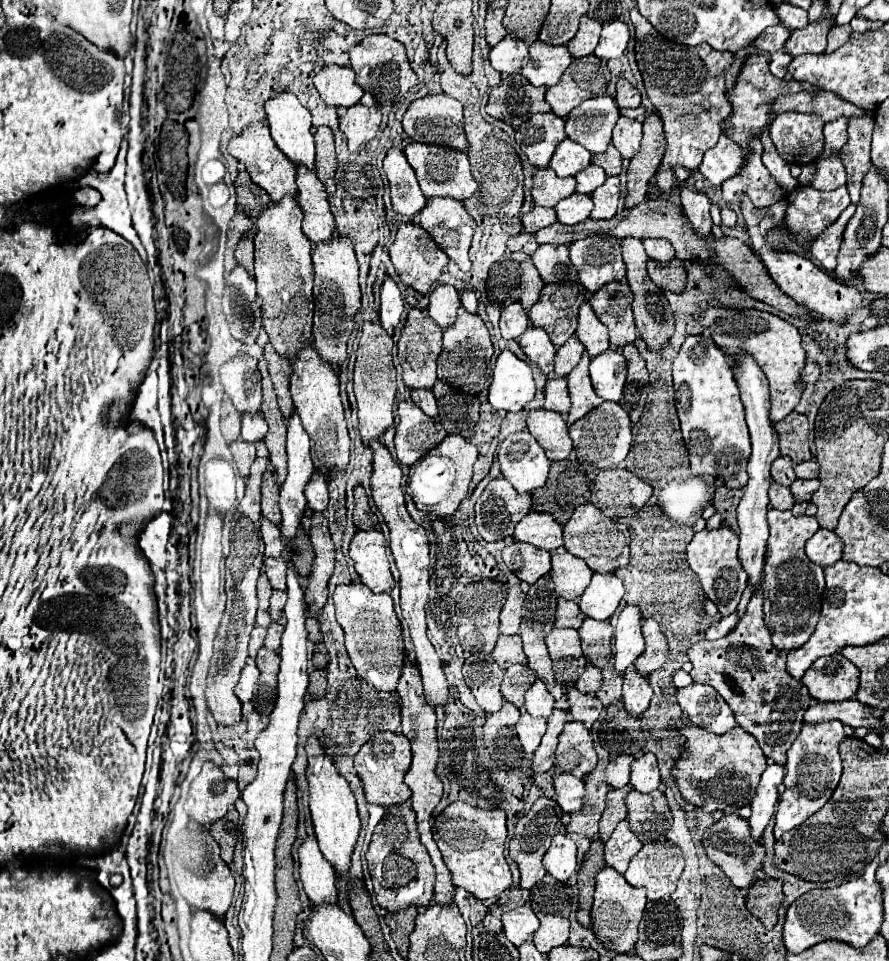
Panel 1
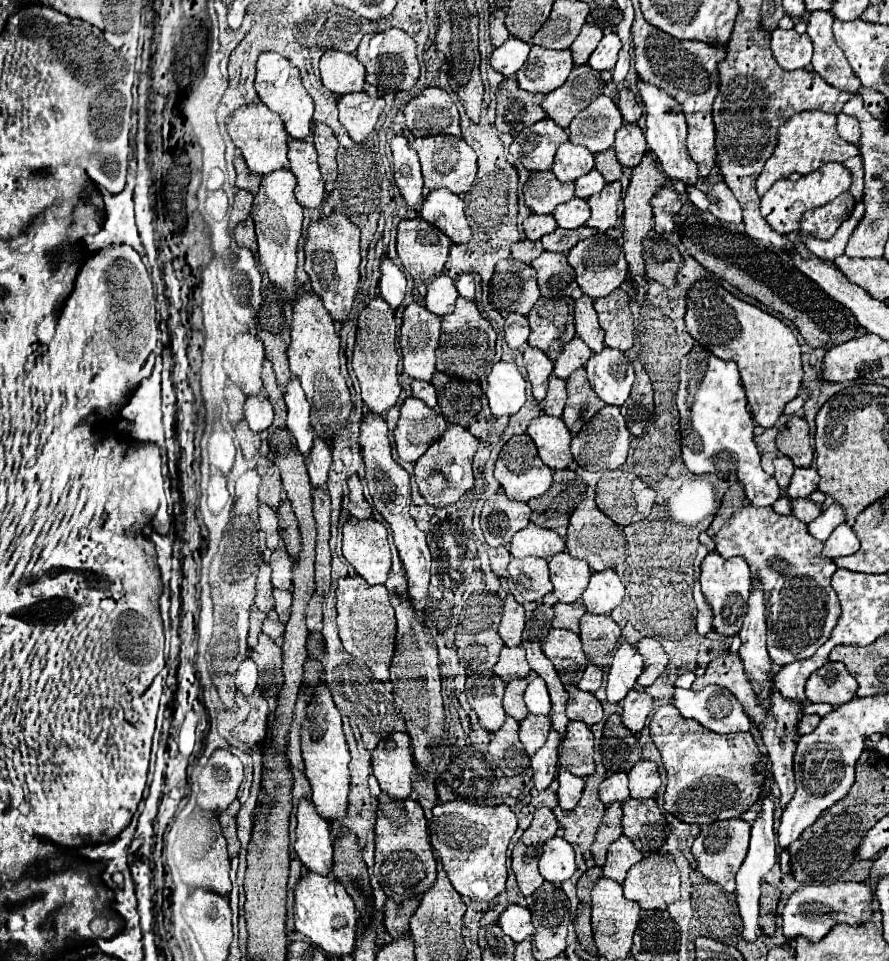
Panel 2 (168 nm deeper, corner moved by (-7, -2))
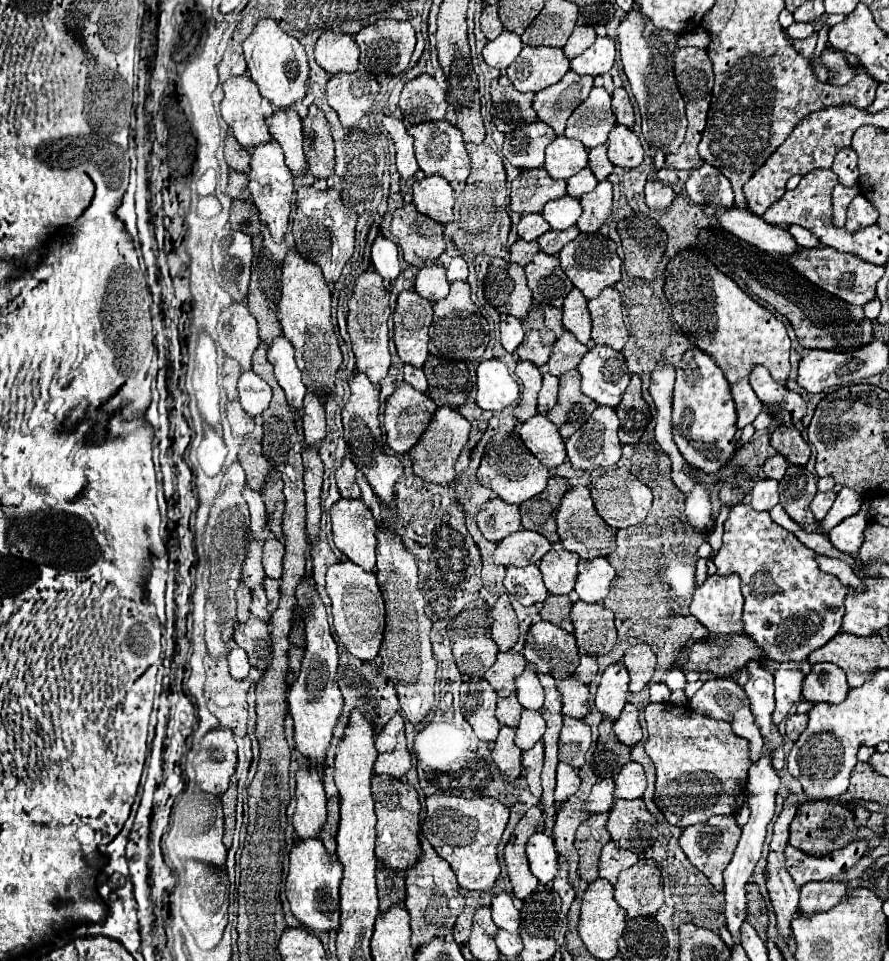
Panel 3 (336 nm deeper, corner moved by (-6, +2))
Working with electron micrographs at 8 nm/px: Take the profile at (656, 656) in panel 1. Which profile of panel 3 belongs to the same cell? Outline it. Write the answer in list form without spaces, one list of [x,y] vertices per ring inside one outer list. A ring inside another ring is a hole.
[[[645,643],[633,645],[631,649],[625,651],[621,661],[625,669],[629,669],[629,677],[631,677],[629,691],[639,693],[641,689],[645,689],[655,673],[655,663],[657,663],[657,657],[653,655],[651,647]]]

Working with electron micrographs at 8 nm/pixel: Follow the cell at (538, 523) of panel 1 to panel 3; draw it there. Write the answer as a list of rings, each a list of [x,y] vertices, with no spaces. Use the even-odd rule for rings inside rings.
[[[519,529],[513,535],[507,535],[495,549],[493,561],[495,565],[503,567],[525,567],[531,563],[539,563],[541,557],[551,549],[553,545],[535,531]]]

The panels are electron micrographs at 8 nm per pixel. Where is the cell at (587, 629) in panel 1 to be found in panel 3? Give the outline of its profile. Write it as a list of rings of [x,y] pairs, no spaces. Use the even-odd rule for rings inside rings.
[[[575,601],[571,607],[571,623],[575,627],[577,649],[581,655],[599,657],[613,649],[617,641],[613,611],[599,603]]]

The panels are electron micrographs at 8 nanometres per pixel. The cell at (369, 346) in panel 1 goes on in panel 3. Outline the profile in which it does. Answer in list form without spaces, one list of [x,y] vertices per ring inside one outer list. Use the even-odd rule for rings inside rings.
[[[375,269],[363,271],[353,285],[353,293],[349,297],[349,313],[347,313],[347,331],[351,337],[357,369],[365,373],[373,385],[379,385],[381,379],[387,375],[387,369],[391,365],[391,355],[389,355],[389,331],[387,331],[387,319],[391,315],[389,309],[389,291],[381,281],[381,275]]]

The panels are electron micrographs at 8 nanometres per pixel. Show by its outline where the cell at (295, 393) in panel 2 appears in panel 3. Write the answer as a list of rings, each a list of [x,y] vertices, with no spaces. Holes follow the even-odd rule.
[[[285,335],[275,337],[273,343],[267,347],[267,357],[271,365],[275,367],[275,377],[279,385],[283,387],[289,405],[293,405],[295,409],[301,409],[307,387],[301,381],[301,371],[295,363],[291,341]]]

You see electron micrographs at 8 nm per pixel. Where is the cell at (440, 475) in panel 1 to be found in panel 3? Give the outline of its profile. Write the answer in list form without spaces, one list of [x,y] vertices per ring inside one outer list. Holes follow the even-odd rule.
[[[437,407],[433,419],[429,421],[427,431],[421,435],[421,439],[413,445],[413,449],[409,451],[411,455],[411,463],[413,463],[413,471],[417,477],[431,481],[431,483],[449,483],[455,477],[455,461],[461,453],[461,449],[467,443],[471,431],[471,423],[455,409],[451,407]]]

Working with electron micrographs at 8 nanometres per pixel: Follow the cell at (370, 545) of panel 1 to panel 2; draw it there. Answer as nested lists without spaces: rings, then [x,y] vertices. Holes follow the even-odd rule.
[[[350,519],[344,529],[344,543],[342,543],[342,553],[346,557],[348,563],[354,565],[356,573],[360,577],[364,577],[370,585],[382,585],[388,579],[390,567],[392,567],[392,559],[390,559],[390,547],[388,547],[388,531],[382,523],[374,521],[374,519]]]

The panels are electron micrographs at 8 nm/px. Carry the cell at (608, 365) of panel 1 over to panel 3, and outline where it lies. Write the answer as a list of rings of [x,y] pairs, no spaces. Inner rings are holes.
[[[595,345],[579,363],[581,389],[597,405],[617,407],[629,385],[625,357],[605,345]]]

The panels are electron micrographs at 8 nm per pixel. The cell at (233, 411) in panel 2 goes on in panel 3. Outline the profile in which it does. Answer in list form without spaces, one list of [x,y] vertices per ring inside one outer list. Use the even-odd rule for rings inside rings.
[[[225,357],[223,367],[221,367],[221,383],[225,387],[229,401],[237,399],[237,379],[239,379],[239,375],[241,375],[241,369],[239,369],[237,361],[233,361],[231,357]]]

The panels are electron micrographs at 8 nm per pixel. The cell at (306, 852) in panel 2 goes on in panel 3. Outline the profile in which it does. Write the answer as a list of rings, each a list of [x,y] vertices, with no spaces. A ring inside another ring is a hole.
[[[299,767],[297,771],[297,789],[295,789],[295,813],[293,813],[293,825],[295,833],[301,839],[319,837],[323,823],[325,823],[325,789],[323,779],[317,769],[311,767]]]

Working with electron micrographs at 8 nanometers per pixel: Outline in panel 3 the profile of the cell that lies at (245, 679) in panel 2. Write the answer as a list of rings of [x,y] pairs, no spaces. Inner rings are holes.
[[[233,647],[227,653],[227,665],[229,665],[229,673],[235,679],[245,679],[249,675],[249,669],[251,669],[251,665],[247,661],[247,653],[241,647]]]

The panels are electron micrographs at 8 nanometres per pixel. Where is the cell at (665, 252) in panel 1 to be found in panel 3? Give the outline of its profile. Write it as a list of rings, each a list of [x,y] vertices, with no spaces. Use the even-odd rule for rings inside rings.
[[[659,179],[645,183],[645,199],[647,199],[649,207],[653,207],[653,209],[663,211],[665,207],[669,207],[673,197],[675,197],[675,191],[671,189],[671,185],[661,183]]]

